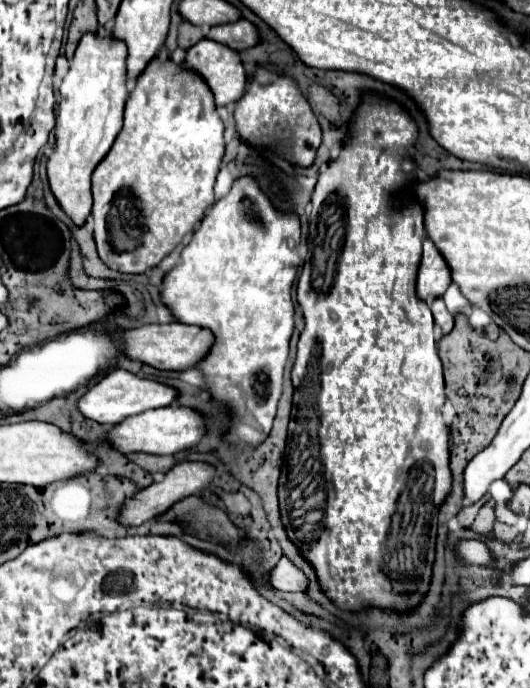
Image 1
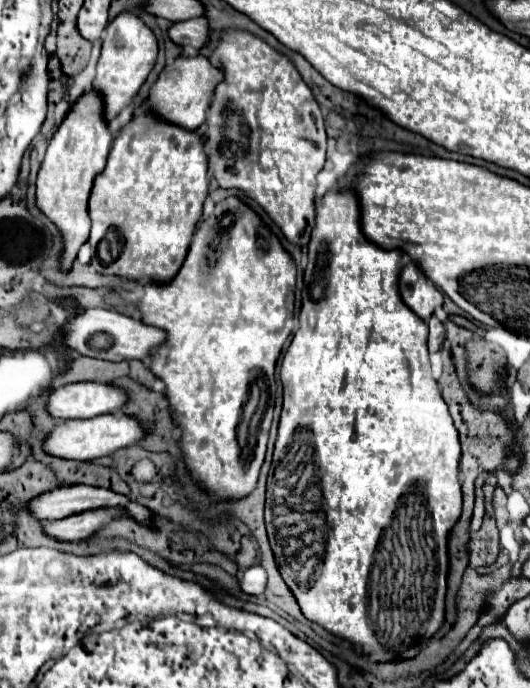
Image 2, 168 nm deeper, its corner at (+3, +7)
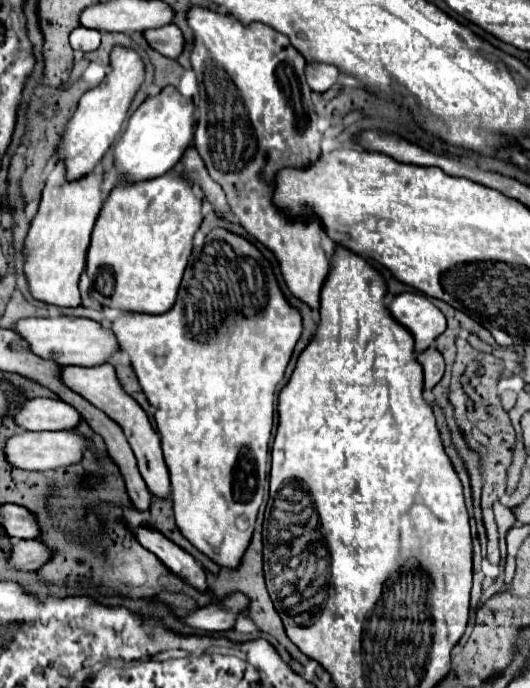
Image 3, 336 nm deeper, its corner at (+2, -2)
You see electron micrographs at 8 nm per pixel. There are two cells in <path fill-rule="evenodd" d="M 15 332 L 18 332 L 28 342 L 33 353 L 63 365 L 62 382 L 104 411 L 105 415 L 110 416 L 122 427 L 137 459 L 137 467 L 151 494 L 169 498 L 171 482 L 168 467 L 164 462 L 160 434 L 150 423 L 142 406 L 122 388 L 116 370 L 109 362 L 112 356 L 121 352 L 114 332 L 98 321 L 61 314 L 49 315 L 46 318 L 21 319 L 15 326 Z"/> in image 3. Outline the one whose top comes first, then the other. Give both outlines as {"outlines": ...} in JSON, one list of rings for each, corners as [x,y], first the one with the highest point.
{"outlines":[[[[65,315],[50,316],[46,318],[31,317],[21,319],[15,326],[33,353],[51,359],[55,363],[67,367],[78,365],[82,367],[98,367],[108,363],[112,356],[119,354],[121,349],[118,344],[117,336],[114,332],[92,319],[83,317],[71,317]]],[[[110,362],[98,367],[70,365],[63,367],[61,374],[62,382],[67,387],[85,397],[122,427],[137,459],[137,467],[151,494],[161,498],[169,498],[171,496],[171,482],[168,467],[164,462],[160,434],[150,423],[150,419],[142,406],[122,388],[114,366]]]]}

